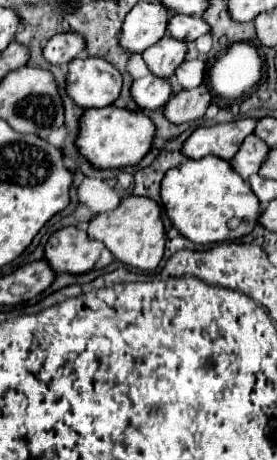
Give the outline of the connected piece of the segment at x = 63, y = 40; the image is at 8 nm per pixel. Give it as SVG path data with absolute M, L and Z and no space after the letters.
M59 33L53 35L43 47L43 59L51 65L65 67L71 59L85 51L85 41L77 33Z

